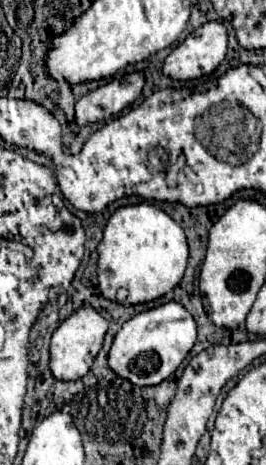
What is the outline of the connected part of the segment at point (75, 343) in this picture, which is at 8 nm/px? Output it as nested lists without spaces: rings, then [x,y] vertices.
[[[91,306],[79,308],[69,318],[65,318],[61,322],[61,326],[51,336],[49,368],[51,368],[53,378],[55,380],[77,380],[77,378],[83,378],[89,372],[97,352],[103,346],[103,338],[105,338],[107,326],[109,326],[107,320]]]

